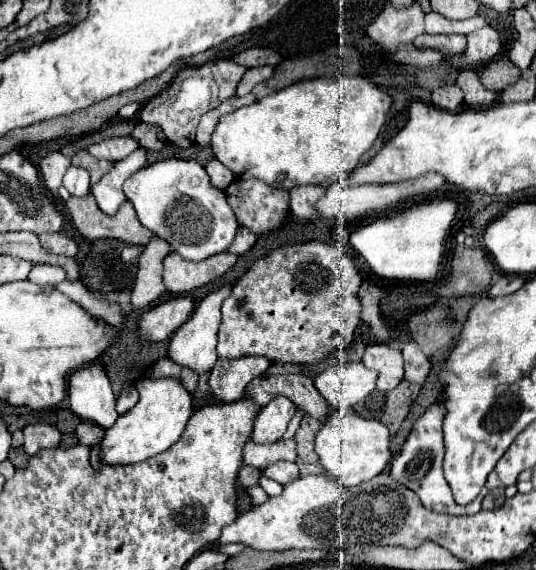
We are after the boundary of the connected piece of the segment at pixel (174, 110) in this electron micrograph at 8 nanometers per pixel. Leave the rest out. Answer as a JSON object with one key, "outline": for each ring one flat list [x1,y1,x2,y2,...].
{"outline":[[231,59,205,63,201,67,187,67,179,71,179,75,173,79,173,83,165,91,161,91,143,107,139,117,143,123,161,127,165,137,173,145,187,149,191,143,195,143,195,131,197,131,197,123,201,115,217,107,221,101,233,97,243,73,245,73,245,67,233,63]]}

